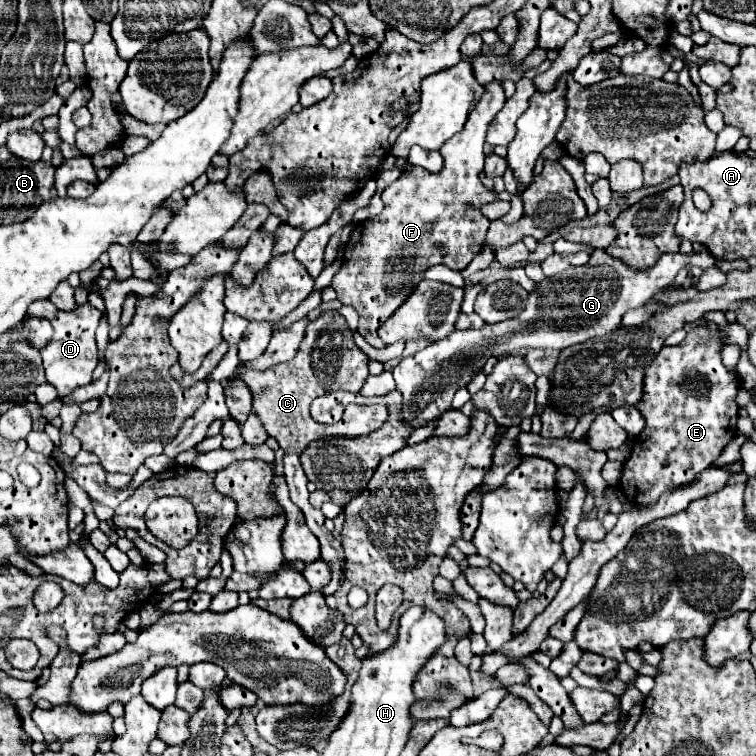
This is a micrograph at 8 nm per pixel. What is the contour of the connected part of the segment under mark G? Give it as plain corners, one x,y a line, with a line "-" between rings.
705,248
689,254
669,252
663,254
655,266
635,272
623,262
611,258
605,250
595,250
585,266
569,268
563,274
539,282
529,294
527,308
521,316
497,324
485,324
481,330
455,330
451,336
429,344
409,358
403,358
393,370
397,390
403,394
403,420
413,424
413,428
421,428
445,414
451,408
453,394
467,386
491,356
503,358
521,348
563,350
589,338
609,334
621,324
627,310
647,304
653,294
671,286
677,272
689,264
707,270
715,264
715,260
709,252
705,252

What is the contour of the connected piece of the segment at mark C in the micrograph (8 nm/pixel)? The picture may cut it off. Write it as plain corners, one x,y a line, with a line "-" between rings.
325,312
307,326
305,338
293,360
289,360
287,364
273,366
265,372
241,370
241,378
253,392
253,408
259,420
263,422
267,432
279,442
285,454
289,452
301,454
313,440
335,434
333,426
323,426
311,420
309,406
313,398
325,396
335,390
349,390
349,392
361,390
361,386
369,376
369,368
367,368
367,360
353,360
353,356
357,354
359,350
353,344
353,334
349,332
345,320
337,312

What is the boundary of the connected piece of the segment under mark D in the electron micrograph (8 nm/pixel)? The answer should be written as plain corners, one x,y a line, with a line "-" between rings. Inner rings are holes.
37,300
29,306
27,318
47,318
53,326
53,336
49,338
49,344
41,348
41,356
45,366
45,378
51,386
55,386
57,400
63,400
65,396
73,394
75,388
89,384
93,380
91,374
99,362
95,340
95,332
99,326
99,310
91,304
83,304
75,306
69,312
61,312
49,300

